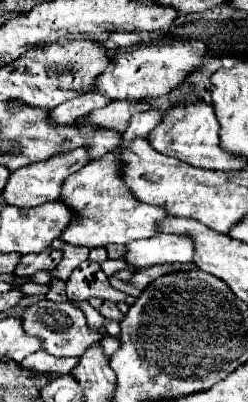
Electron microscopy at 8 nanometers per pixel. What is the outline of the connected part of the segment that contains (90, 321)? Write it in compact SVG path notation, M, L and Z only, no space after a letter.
M77 301L77 305L81 305L81 309L83 309L83 313L87 315L87 325L91 327L91 329L95 329L95 331L105 331L105 317L97 311L97 309L93 309L89 303L79 303Z

